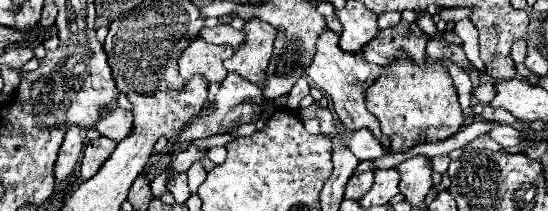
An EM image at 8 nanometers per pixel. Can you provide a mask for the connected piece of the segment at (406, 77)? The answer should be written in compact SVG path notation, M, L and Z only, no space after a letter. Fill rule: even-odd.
M404 57L402 63L396 61L384 67L384 75L366 91L366 107L380 121L382 133L392 139L392 153L404 153L414 145L430 141L444 141L464 125L452 77L438 61L428 61L426 67L418 67Z

